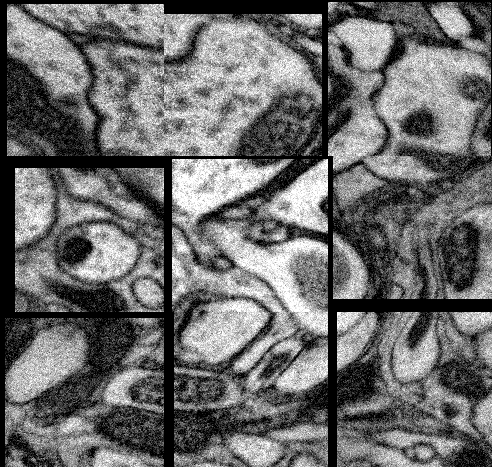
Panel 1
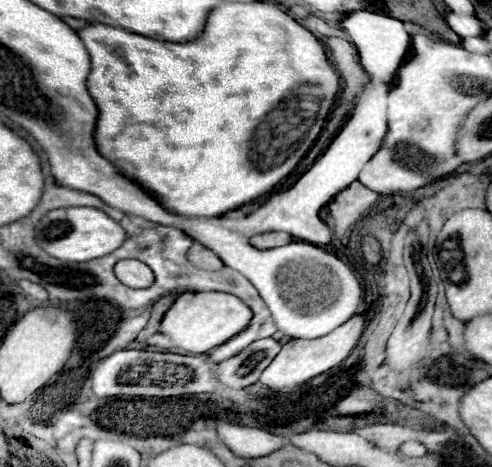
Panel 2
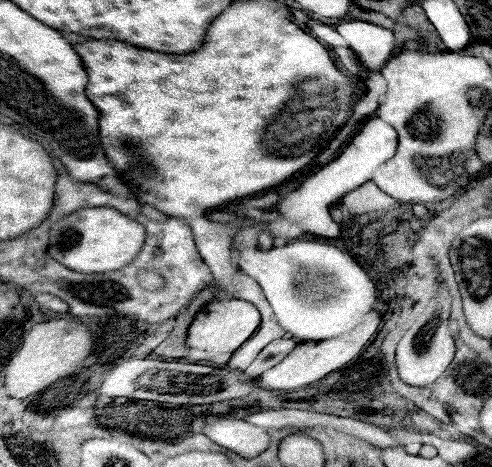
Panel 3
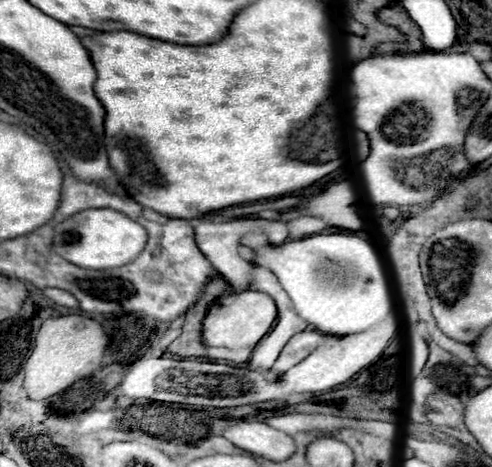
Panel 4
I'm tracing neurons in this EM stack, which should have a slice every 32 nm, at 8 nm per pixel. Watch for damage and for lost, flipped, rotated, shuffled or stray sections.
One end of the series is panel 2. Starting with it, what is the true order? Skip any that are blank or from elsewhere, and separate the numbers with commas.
2, 1, 3, 4

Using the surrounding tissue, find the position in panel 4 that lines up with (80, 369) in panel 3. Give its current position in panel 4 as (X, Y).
(93, 368)

